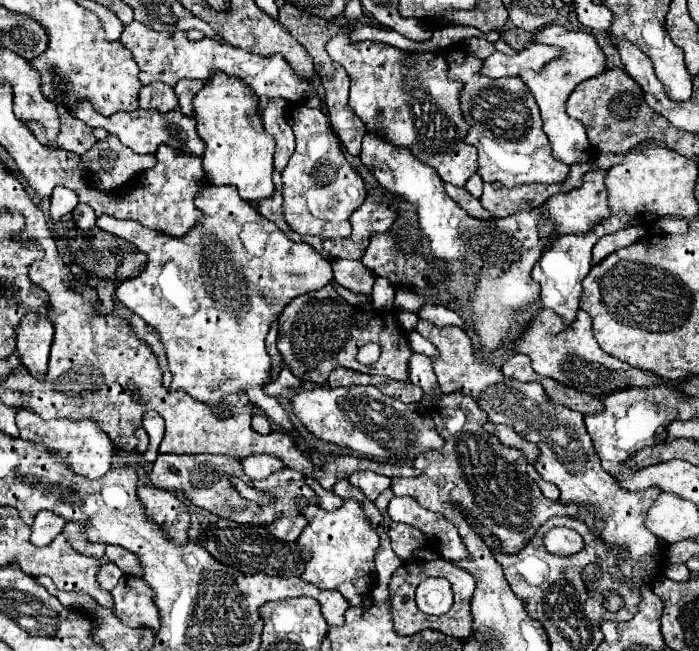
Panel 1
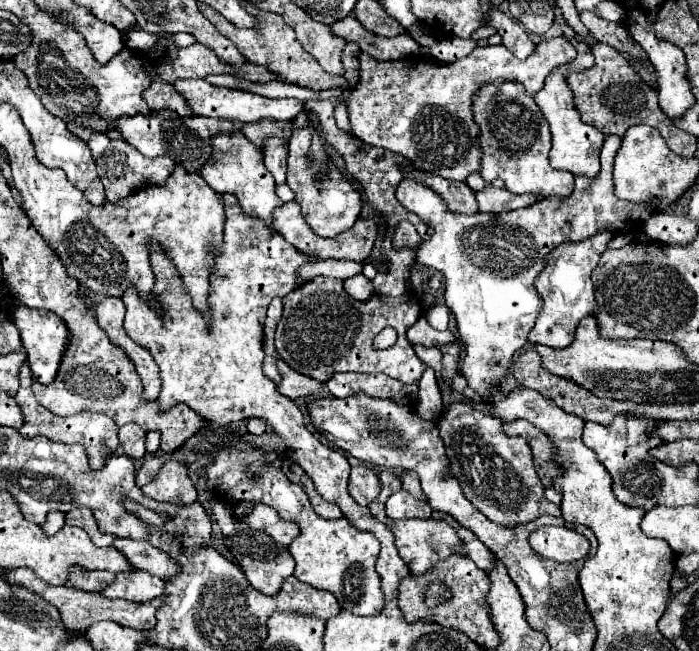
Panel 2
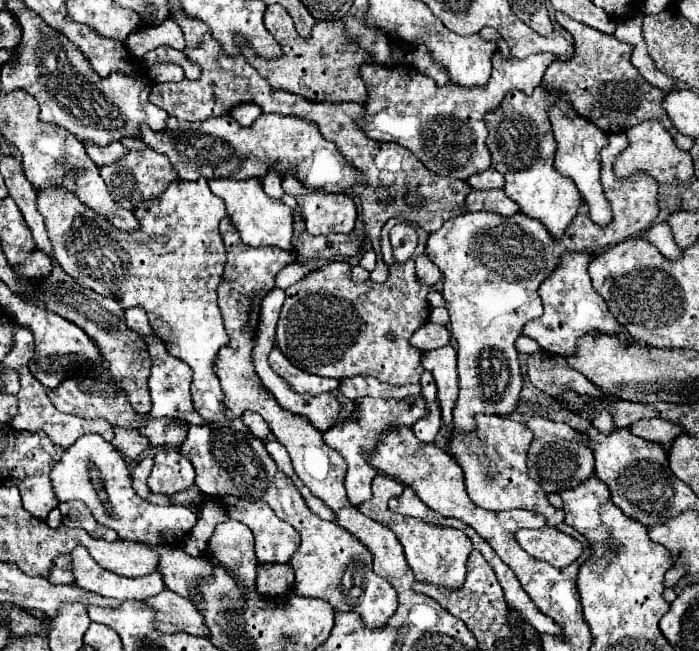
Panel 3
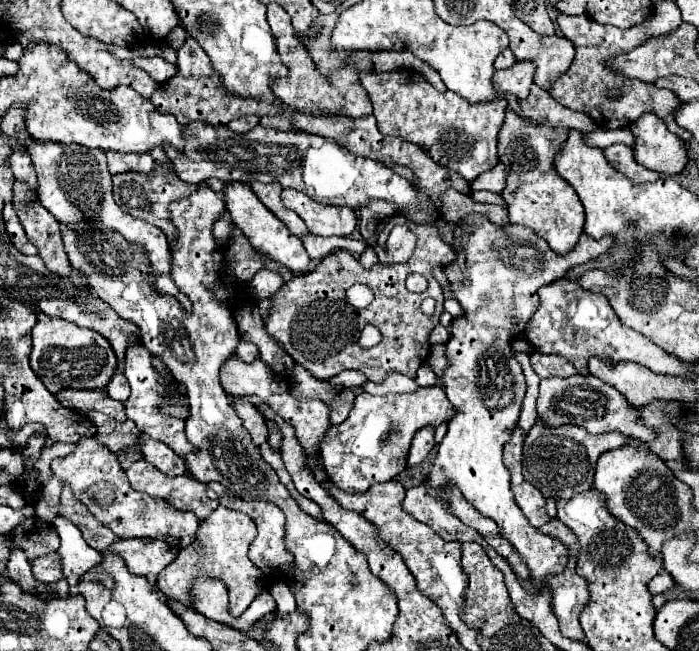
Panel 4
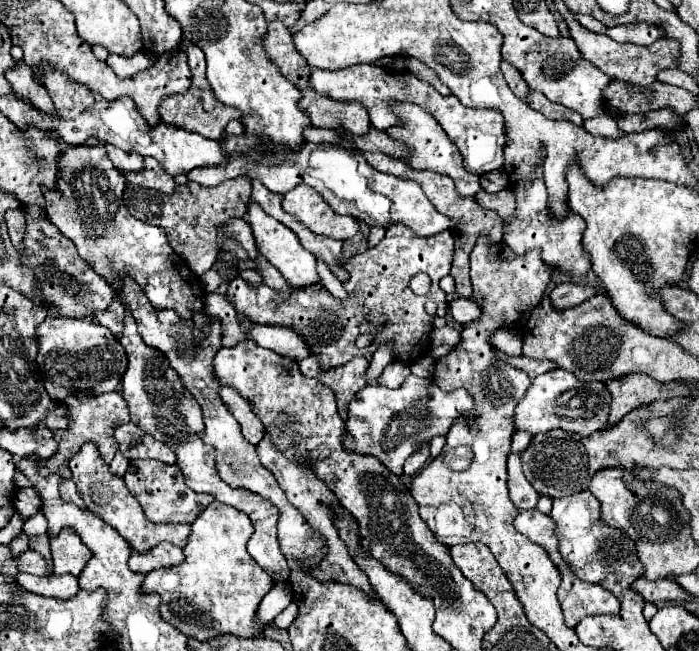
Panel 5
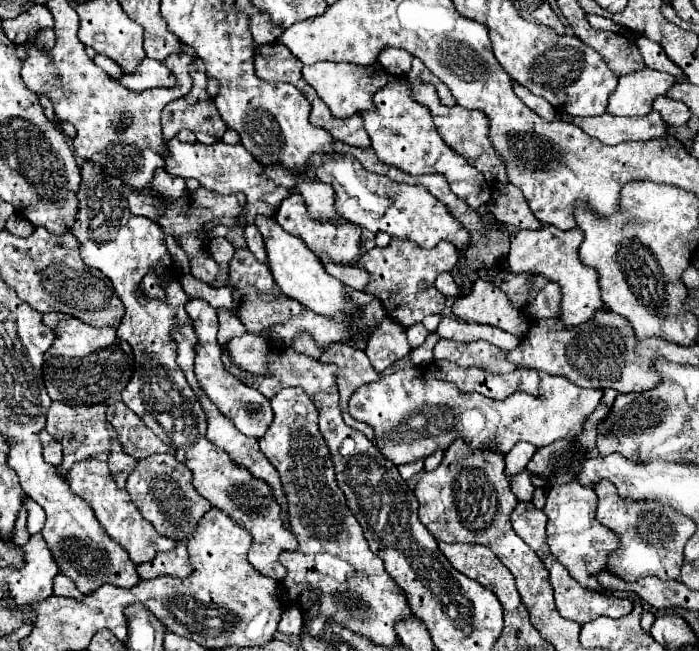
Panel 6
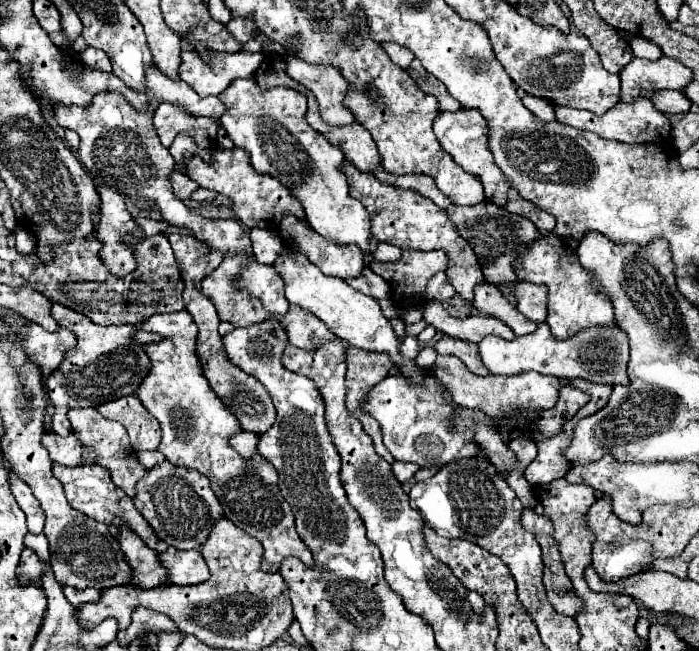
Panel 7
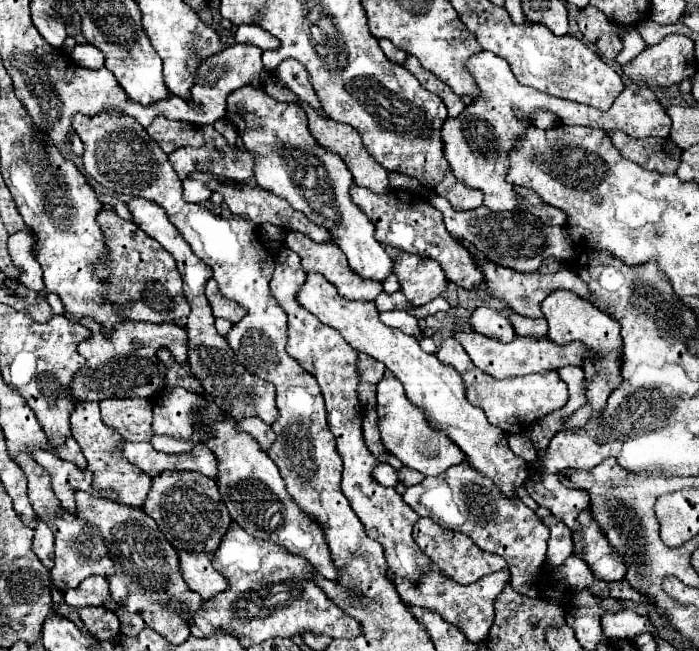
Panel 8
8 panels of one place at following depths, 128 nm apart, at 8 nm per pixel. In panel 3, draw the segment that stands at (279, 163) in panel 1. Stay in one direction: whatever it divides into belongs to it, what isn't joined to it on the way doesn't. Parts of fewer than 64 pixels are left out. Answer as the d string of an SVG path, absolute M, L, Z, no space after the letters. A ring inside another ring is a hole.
M270 170L270 172L266 174L266 178L262 178L262 188L264 188L264 194L266 194L268 198L282 200L284 192L282 192L282 186L280 186L280 182L282 182L280 174L278 174L278 172L274 172L274 170Z

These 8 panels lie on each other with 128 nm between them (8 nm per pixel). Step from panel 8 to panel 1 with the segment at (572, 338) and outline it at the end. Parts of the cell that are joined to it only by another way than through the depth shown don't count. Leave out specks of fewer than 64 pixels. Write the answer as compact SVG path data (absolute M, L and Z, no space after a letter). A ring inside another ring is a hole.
M446 48L444 58L450 66L450 78L462 80L464 90L460 106L470 130L466 142L478 148L478 174L484 182L502 182L506 188L516 188L534 182L562 184L568 176L568 166L556 162L550 154L548 136L542 130L540 110L534 96L520 78L488 78L480 74L482 62L456 48Z

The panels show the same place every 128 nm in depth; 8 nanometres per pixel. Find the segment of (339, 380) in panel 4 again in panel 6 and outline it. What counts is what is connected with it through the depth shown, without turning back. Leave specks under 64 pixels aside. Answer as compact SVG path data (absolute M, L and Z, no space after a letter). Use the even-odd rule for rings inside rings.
M390 316L380 322L380 330L370 336L366 348L370 362L374 368L378 368L378 372L384 372L388 366L392 366L396 360L412 350L406 340L404 328Z

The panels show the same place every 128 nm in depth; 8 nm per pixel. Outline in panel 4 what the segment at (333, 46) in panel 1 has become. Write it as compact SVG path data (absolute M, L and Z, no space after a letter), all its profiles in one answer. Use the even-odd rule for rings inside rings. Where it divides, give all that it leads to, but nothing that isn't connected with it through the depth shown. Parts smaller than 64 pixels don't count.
M516 62L508 70L496 70L494 80L502 80L502 92L526 99L530 94L536 66L532 62ZM414 70L360 74L360 84L370 96L382 134L400 136L426 148L434 162L458 172L468 182L498 164L498 132L508 106L504 98L470 106L468 100L454 92L436 92Z

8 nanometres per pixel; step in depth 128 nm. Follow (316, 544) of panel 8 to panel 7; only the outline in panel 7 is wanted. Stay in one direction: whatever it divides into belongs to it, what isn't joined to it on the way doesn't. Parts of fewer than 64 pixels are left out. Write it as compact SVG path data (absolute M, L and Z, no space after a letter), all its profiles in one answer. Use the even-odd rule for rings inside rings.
M186 310L174 314L156 314L150 316L142 328L166 336L158 344L146 344L144 350L152 360L152 370L140 384L138 392L134 392L148 408L148 412L160 422L162 442L158 452L162 452L168 462L196 468L210 478L212 490L222 504L224 516L262 542L264 572L278 572L280 562L288 556L296 556L306 566L314 568L316 564L312 552L298 536L294 514L280 494L274 466L260 454L244 458L234 448L230 448L232 436L242 432L242 428L238 428L238 420L226 412L220 398L212 392L206 376L202 376L202 368L194 352L196 324L192 316Z

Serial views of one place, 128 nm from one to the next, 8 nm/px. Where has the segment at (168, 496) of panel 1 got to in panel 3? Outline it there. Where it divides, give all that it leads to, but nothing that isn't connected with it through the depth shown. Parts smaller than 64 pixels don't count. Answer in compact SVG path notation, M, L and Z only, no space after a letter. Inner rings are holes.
M174 448L158 450L154 456L154 468L148 478L148 486L158 494L174 494L194 484L192 464Z

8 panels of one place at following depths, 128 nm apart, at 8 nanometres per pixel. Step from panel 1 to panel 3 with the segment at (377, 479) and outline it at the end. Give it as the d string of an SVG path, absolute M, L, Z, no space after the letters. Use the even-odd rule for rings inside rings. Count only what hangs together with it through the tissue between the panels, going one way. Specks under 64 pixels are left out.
M410 396L410 398L402 398L402 400L394 400L394 398L362 398L356 402L356 416L348 416L342 424L338 424L336 428L328 428L322 436L324 442L334 448L344 460L346 460L346 476L344 476L344 488L348 492L348 500L356 506L364 500L368 500L372 496L370 484L372 480L378 476L378 470L368 462L368 454L374 452L374 448L378 446L378 440L382 434L390 432L396 426L412 426L416 424L416 420L420 420L422 416L426 416L428 406L426 400L422 396Z

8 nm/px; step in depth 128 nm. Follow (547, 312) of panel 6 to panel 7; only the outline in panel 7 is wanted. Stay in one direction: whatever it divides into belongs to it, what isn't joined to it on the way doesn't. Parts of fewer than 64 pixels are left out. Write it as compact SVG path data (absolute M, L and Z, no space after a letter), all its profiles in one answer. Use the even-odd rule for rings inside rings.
M516 282L512 288L512 294L516 298L516 308L530 318L532 322L544 322L546 320L546 286L544 284L530 284L530 282Z

